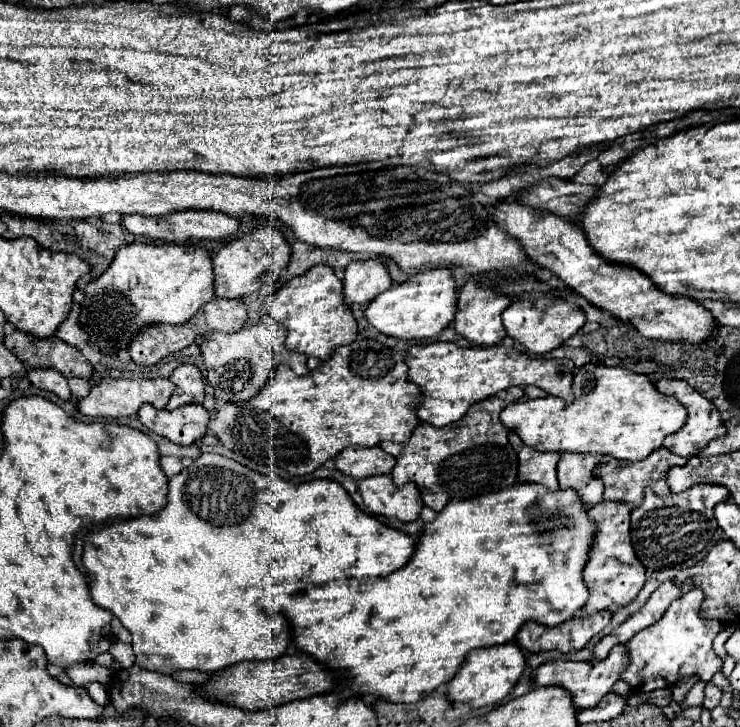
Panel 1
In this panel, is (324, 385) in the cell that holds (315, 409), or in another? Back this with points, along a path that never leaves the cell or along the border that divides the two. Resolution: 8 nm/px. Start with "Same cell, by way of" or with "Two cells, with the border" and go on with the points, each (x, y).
Same cell, by way of (316, 409)

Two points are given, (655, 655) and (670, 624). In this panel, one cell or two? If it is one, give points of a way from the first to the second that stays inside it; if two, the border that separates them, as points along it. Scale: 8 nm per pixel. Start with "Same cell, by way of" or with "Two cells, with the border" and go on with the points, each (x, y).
Same cell, by way of (670, 645)

